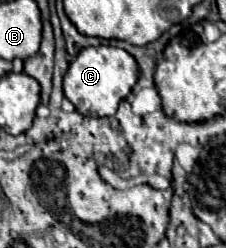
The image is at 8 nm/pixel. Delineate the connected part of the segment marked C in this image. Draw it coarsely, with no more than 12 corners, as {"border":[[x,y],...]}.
{"border":[[113,45],[85,47],[63,79],[85,117],[115,115],[137,61]]}

